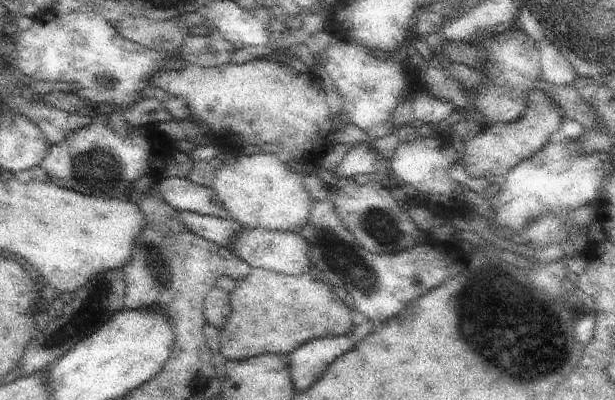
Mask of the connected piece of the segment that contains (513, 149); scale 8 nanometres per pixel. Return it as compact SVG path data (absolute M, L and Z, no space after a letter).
M533 88L528 93L523 115L514 122L485 125L480 134L465 141L465 153L459 155L459 163L463 165L469 177L505 177L518 163L533 157L545 147L549 138L561 129L564 117L562 109L544 91Z

